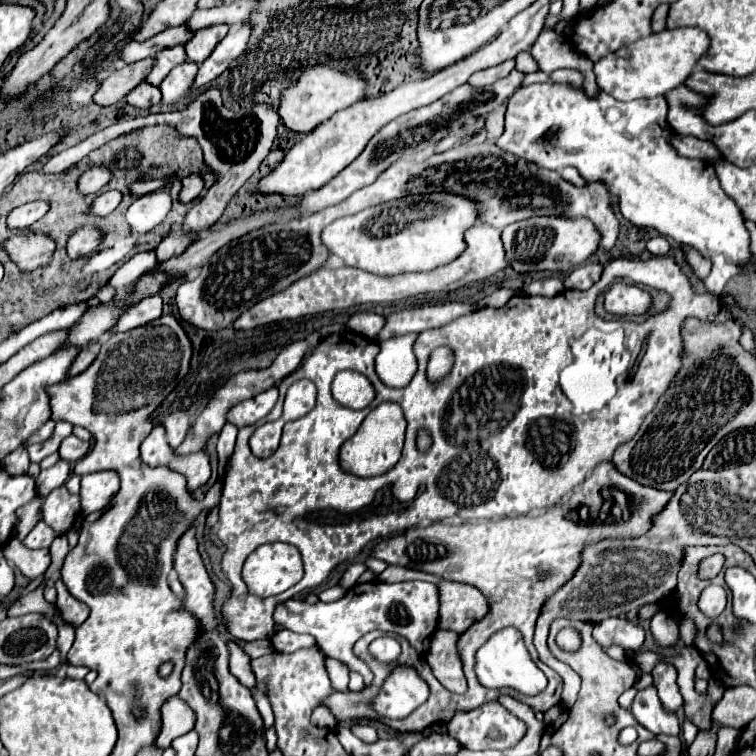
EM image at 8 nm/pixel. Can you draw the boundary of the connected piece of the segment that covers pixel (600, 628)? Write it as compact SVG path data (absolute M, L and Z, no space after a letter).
M609 618L609 620L601 620L599 624L595 624L593 638L603 648L607 648L611 644L619 644L627 652L637 654L637 652L641 652L643 644L645 644L645 630L639 622Z

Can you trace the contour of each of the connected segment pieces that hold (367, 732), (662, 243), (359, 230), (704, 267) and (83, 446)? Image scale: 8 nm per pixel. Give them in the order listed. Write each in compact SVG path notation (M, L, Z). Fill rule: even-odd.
M353 726L351 732L353 732L359 740L363 740L365 744L375 744L375 742L379 740L379 736L377 736L377 732L375 732L373 726Z
M657 236L657 238L651 238L647 242L647 250L653 254L653 256L663 256L667 250L669 250L669 242L663 238L663 236Z
M445 192L407 196L379 206L371 206L353 216L331 222L321 240L329 252L353 266L377 276L399 272L425 272L443 266L465 250L463 232L477 220L477 206L465 198Z
M681 246L681 250L683 250L683 254L685 254L685 260L687 260L687 264L691 266L691 270L695 272L695 276L699 278L699 280L703 280L703 278L707 278L707 274L711 272L711 262L707 260L707 258L703 258L701 254L697 254L697 250L693 250L693 246Z
M69 436L61 446L59 446L59 454L63 460L67 460L69 464L75 464L77 460L81 460L85 454L89 452L89 442L83 442L75 436Z

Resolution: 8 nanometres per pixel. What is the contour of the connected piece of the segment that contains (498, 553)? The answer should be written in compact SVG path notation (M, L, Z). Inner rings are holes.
M607 460L601 462L585 478L583 488L575 490L567 502L561 502L557 508L551 508L541 516L531 518L528 516L530 512L509 514L505 518L489 520L465 520L459 516L451 516L437 522L425 520L417 526L409 526L407 530L399 530L395 534L385 536L383 542L373 546L373 558L379 558L391 566L405 566L427 574L435 574L443 580L471 584L485 594L485 600L489 604L487 616L473 622L463 634L459 634L457 640L457 652L461 656L463 672L469 684L469 690L465 694L451 694L447 688L443 688L439 680L433 678L425 656L419 656L417 650L403 636L399 636L403 648L399 662L417 668L417 672L429 684L431 694L429 700L405 720L385 720L385 724L397 732L419 732L431 726L433 722L449 720L455 714L455 710L471 710L479 708L481 704L496 701L499 694L510 695L525 702L535 712L539 712L539 708L551 708L559 704L563 688L562 679L539 660L537 650L533 646L533 630L541 606L547 602L553 590L563 586L563 582L567 582L567 578L573 576L573 570L579 566L579 554L585 544L597 542L601 538L625 538L633 534L645 534L645 530L649 530L651 516L657 510L661 510L661 506L665 506L669 498L671 492L647 488L621 474L613 466L613 462ZM518 515L519 518L516 518ZM503 626L515 626L517 630L521 630L533 662L547 674L549 684L545 692L533 698L525 698L510 688L485 690L483 686L479 686L473 672L475 652L495 630Z

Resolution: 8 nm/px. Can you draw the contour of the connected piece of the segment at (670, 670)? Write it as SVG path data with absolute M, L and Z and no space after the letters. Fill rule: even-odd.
M657 662L653 672L653 684L659 690L659 698L669 712L677 712L677 708L683 706L683 698L677 690L677 670L669 662Z

